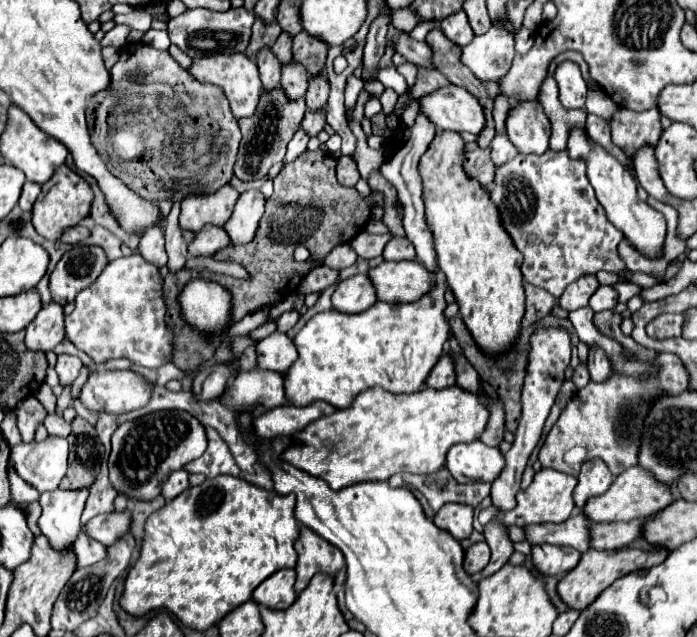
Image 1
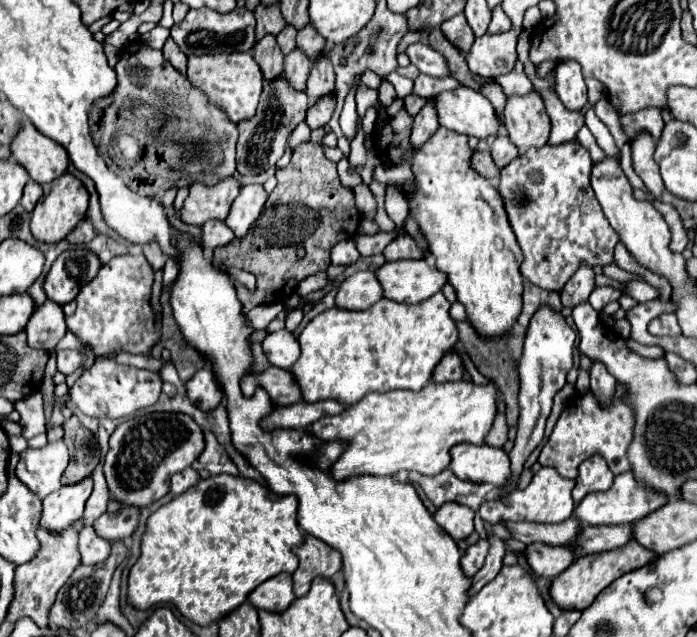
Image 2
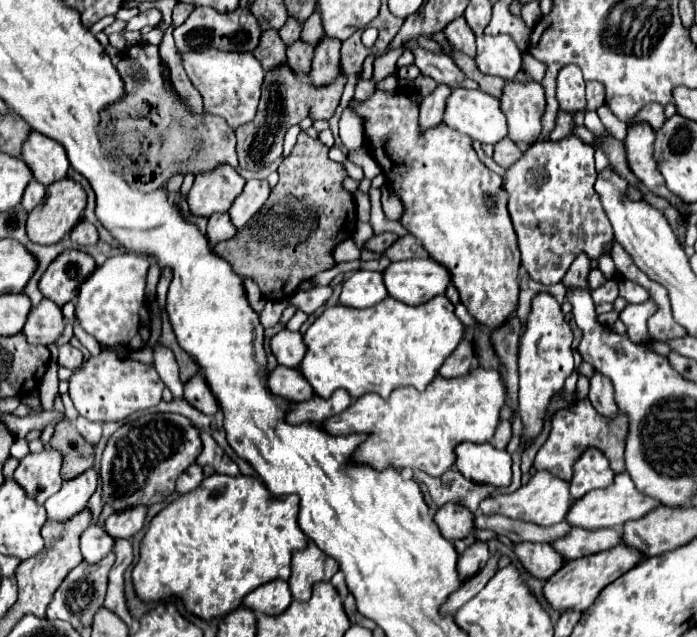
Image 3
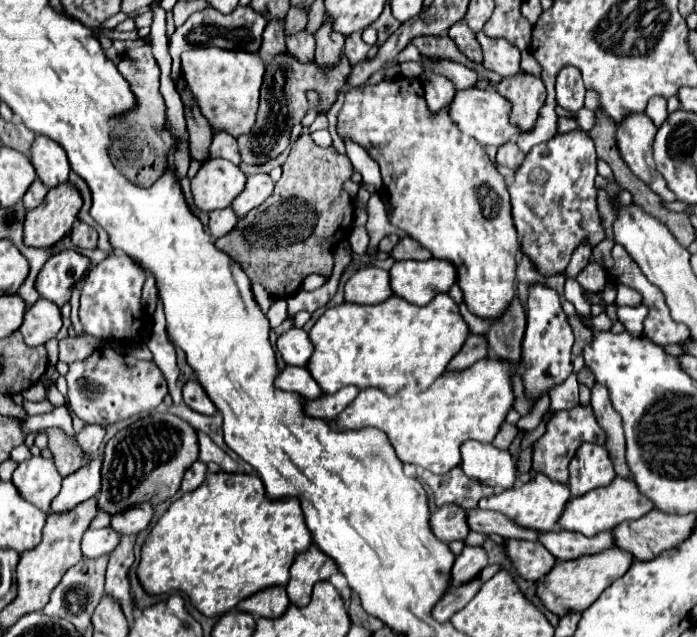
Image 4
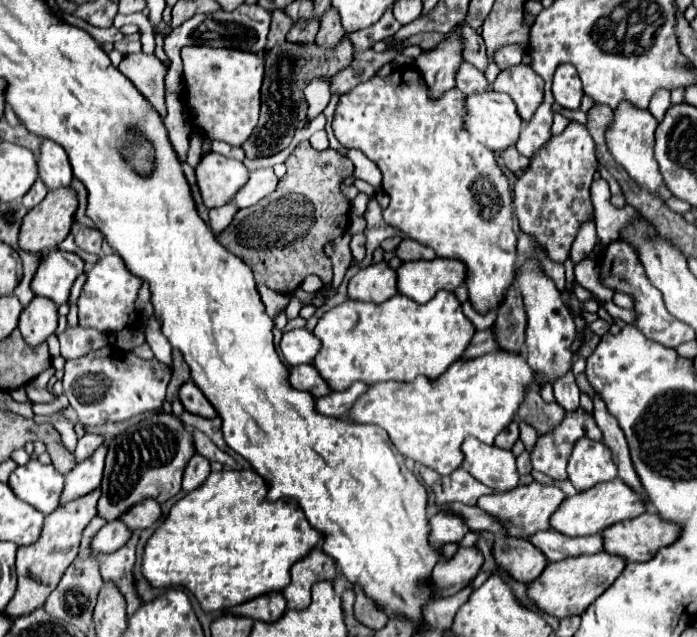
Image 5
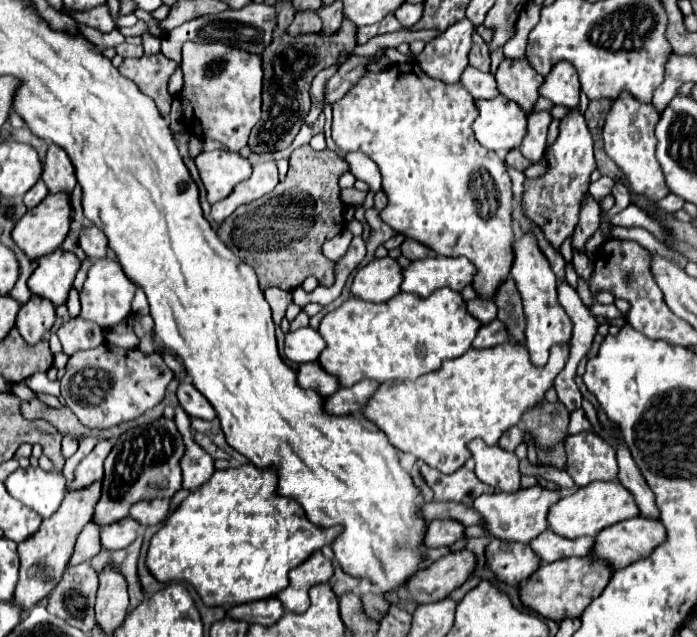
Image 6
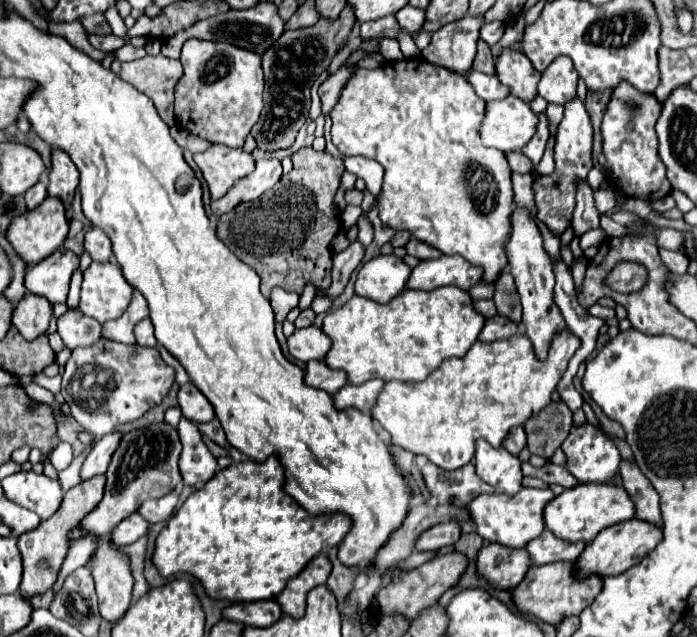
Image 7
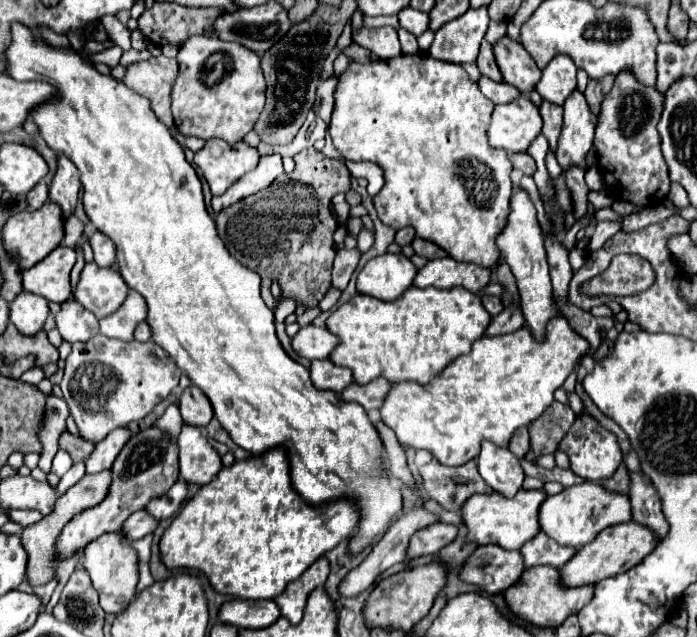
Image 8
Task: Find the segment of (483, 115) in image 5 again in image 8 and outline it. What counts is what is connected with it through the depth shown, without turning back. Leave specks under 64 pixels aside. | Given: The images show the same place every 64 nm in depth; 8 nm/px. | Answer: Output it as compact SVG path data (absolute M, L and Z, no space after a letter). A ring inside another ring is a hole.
M528 96L494 106L488 126L488 144L506 152L526 152L528 144L542 132L540 110Z

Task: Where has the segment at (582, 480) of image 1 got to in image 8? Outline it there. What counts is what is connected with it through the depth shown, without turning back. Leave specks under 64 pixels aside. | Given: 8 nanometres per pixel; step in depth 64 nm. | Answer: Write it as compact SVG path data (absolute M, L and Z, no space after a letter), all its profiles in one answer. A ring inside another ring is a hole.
M582 414L580 418L576 418L576 422L572 424L572 428L568 430L568 434L564 436L564 440L560 442L558 448L568 454L570 470L590 482L600 482L600 480L610 478L622 462L622 450L618 446L616 436L612 432L608 432L606 428L602 428L588 414Z

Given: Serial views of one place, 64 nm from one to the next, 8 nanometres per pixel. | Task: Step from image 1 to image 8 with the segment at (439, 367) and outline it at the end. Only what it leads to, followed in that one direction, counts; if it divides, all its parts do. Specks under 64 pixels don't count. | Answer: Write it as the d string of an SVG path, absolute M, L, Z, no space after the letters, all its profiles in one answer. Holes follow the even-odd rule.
M506 308L498 316L494 316L484 332L484 336L500 336L500 334L510 334L516 332L524 326L524 316L520 308Z

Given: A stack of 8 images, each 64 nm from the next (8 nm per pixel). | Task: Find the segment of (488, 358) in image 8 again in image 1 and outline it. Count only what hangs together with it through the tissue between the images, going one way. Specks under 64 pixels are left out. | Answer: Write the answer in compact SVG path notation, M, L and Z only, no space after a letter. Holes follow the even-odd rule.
M458 386L434 390L422 388L414 394L390 394L382 388L368 388L360 392L354 402L344 408L336 410L330 416L320 416L304 430L294 436L294 444L290 444L280 458L312 476L324 478L332 490L342 490L352 484L360 482L378 482L388 480L392 474L410 472L410 474L428 474L436 472L436 468L444 466L446 450L458 442L472 442L478 440L484 424L488 420L488 408L470 392L464 392Z

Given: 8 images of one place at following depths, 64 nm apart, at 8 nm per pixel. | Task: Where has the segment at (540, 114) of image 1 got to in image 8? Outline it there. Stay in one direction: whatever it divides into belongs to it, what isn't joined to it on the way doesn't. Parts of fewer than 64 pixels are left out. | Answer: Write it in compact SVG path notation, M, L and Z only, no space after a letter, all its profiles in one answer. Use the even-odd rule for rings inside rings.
M504 36L494 46L494 56L496 56L496 64L502 72L502 80L506 84L516 86L522 94L528 94L536 88L542 72L540 72L540 68L536 68L534 60L528 56L528 52L524 50L522 44L512 42L510 38Z

